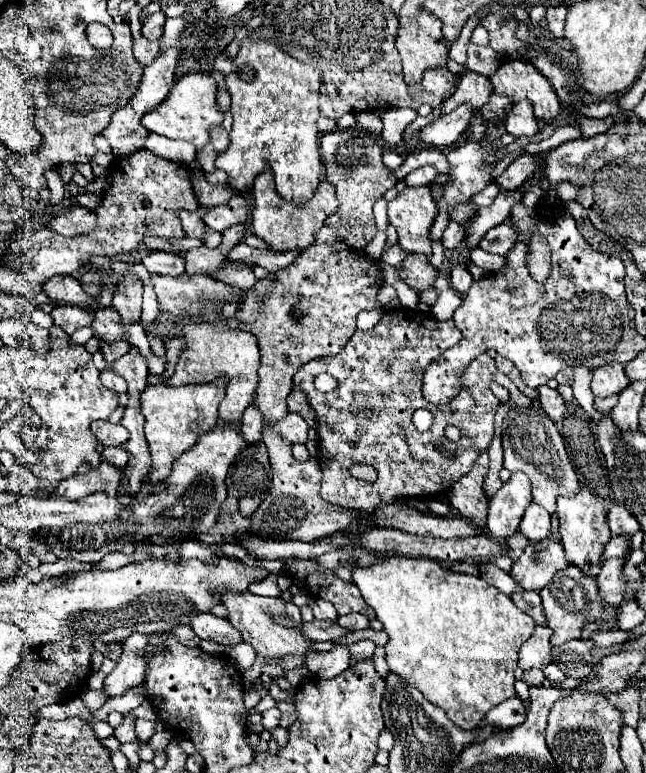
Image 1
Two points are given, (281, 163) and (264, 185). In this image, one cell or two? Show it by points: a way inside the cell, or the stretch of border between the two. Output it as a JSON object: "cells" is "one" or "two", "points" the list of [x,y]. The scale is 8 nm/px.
{"cells":"two","points":[[249,193],[256,177],[267,166],[270,166],[274,172],[278,193],[286,201],[296,205],[311,199],[316,187],[324,179]]}

